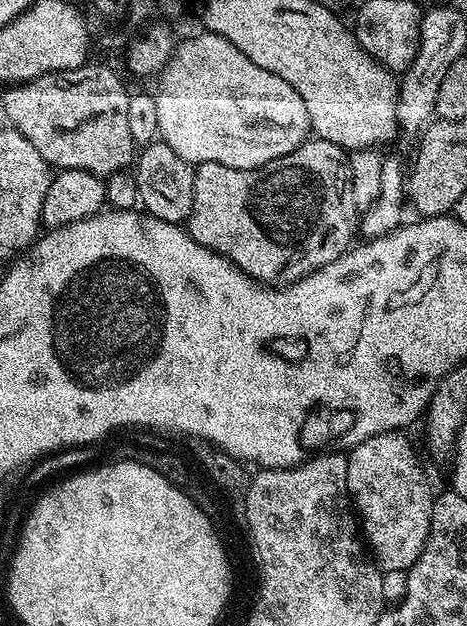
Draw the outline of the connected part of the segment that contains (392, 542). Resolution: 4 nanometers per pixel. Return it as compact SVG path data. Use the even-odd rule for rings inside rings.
M389 431L368 437L368 441L356 445L348 455L348 489L352 506L360 520L360 531L379 568L386 573L405 573L420 557L430 532L432 505L436 494L435 488L430 488L430 483L426 480L426 471L422 468L413 445L404 436L405 434Z

